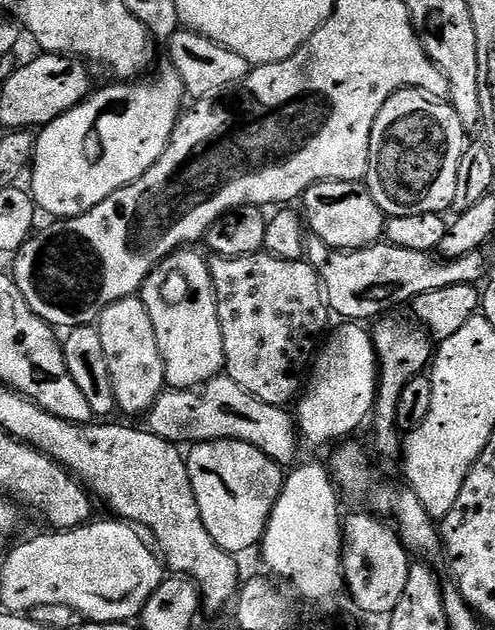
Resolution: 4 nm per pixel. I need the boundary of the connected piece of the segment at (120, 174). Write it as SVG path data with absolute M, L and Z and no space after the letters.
M164 64L156 82L145 80L124 80L113 90L100 90L89 93L84 101L79 102L70 112L58 116L48 126L39 131L34 142L34 157L30 163L32 186L30 193L41 211L44 210L56 220L76 218L90 212L102 200L106 200L123 186L138 180L166 152L170 136L176 123L180 121L182 107L186 102L184 85L178 72L170 64Z

